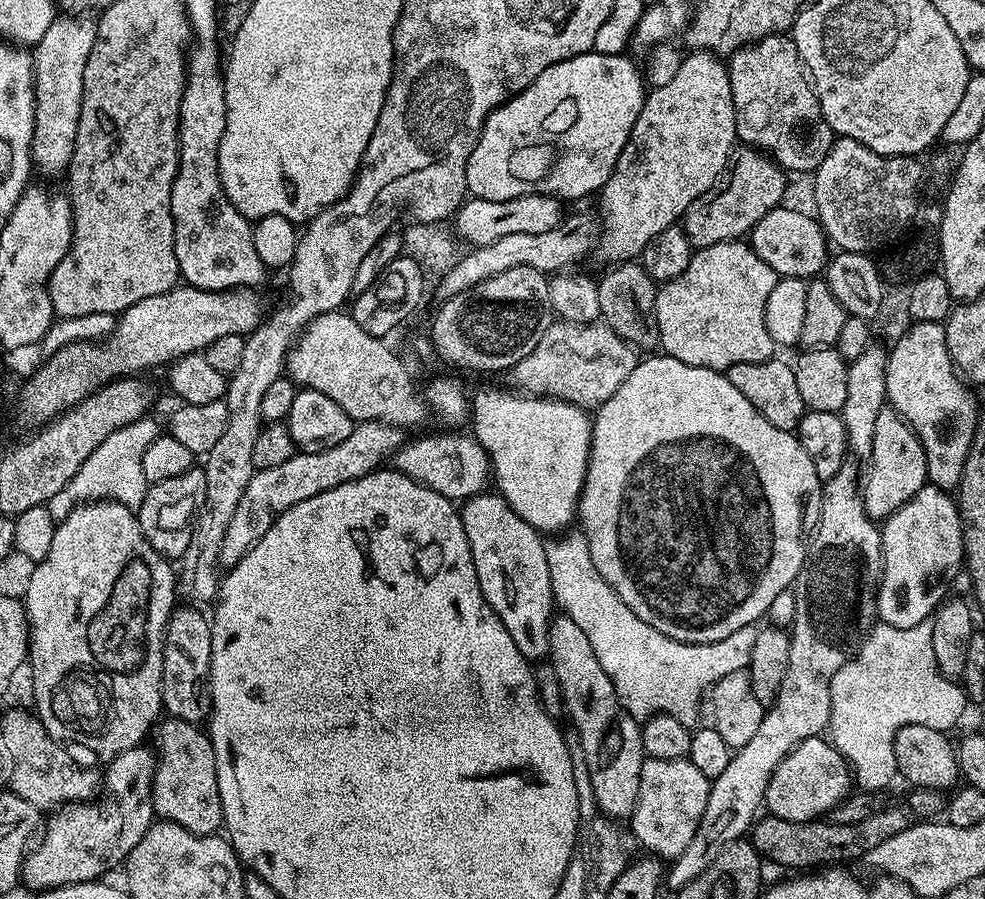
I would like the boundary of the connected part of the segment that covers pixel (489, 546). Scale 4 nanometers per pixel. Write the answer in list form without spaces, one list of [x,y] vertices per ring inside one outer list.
[[[481,490],[463,501],[459,509],[460,521],[470,542],[478,586],[486,602],[498,614],[502,626],[510,630],[514,646],[529,660],[540,662],[548,656],[550,626],[554,609],[550,553],[544,549],[541,533],[526,522],[492,490]]]

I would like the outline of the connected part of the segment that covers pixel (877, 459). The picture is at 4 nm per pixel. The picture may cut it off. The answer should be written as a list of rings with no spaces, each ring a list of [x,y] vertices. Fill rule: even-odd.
[[[886,406],[874,422],[872,458],[867,461],[866,479],[862,485],[866,514],[874,522],[887,520],[903,504],[910,502],[918,490],[926,487],[927,478],[926,454],[922,450],[922,442],[912,427],[892,407]]]

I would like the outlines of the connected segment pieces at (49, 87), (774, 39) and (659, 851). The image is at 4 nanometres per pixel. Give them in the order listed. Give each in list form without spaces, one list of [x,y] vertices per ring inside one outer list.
[[[60,14],[32,52],[34,134],[32,163],[48,176],[67,173],[78,138],[78,114],[82,114],[82,86],[86,58],[96,41],[96,23],[86,14]]]
[[[787,35],[767,36],[756,43],[739,48],[728,60],[731,94],[734,98],[737,139],[769,156],[785,173],[812,174],[832,148],[834,133],[820,109],[820,99],[806,75],[796,44]]]
[[[645,759],[640,796],[630,817],[632,832],[637,842],[644,847],[643,851],[668,862],[681,856],[686,846],[690,846],[702,822],[711,789],[709,776],[702,774],[702,770],[698,770],[698,766],[688,760]]]

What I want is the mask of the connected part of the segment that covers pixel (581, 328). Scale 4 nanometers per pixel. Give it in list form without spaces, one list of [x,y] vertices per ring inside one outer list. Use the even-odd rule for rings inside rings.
[[[557,319],[542,334],[542,342],[522,358],[511,369],[510,377],[517,389],[525,393],[565,400],[567,404],[577,404],[585,410],[595,410],[608,401],[630,378],[638,363],[637,349],[623,340],[614,329],[603,322],[575,324],[569,320]]]

